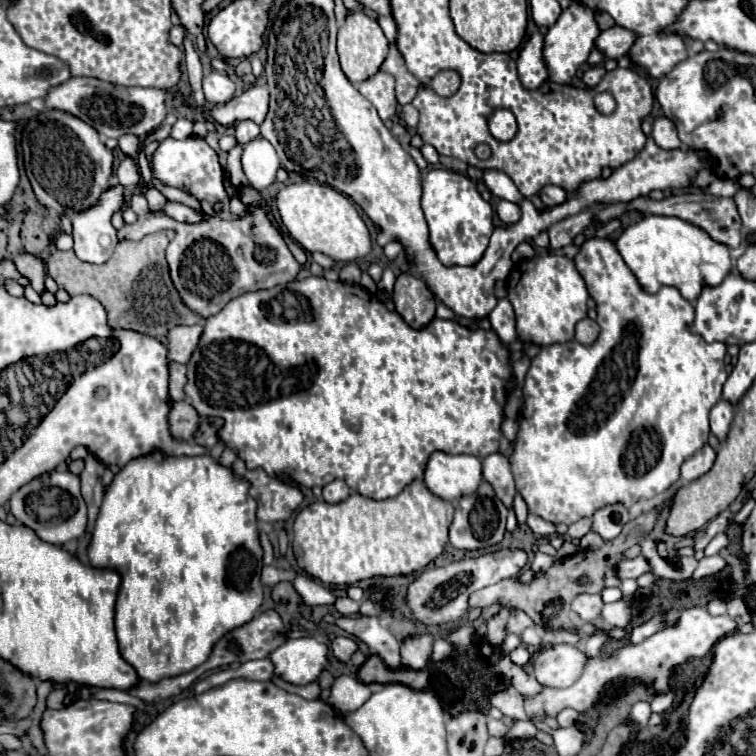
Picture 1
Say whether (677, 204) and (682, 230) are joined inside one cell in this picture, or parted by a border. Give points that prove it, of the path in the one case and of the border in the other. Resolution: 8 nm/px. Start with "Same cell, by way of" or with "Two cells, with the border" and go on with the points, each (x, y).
Two cells, with the border (641, 216), (666, 215), (680, 217), (685, 221), (700, 225), (715, 241), (720, 241), (732, 249)

